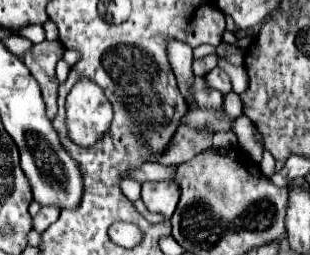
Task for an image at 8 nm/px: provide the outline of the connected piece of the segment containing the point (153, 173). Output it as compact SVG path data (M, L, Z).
M149 162L149 164L143 164L139 170L133 172L133 180L137 182L145 182L145 180L171 180L173 174L175 174L177 166L165 166L165 164L159 164L159 162Z

